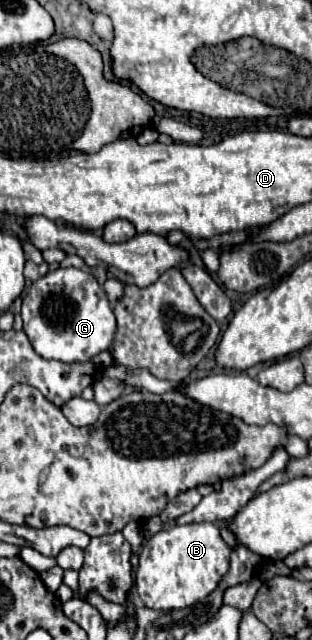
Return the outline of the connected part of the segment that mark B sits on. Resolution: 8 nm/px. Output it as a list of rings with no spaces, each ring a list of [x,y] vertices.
[[[215,523],[173,525],[149,537],[139,555],[135,589],[149,609],[173,611],[185,609],[205,599],[229,569],[229,547],[219,535]]]

